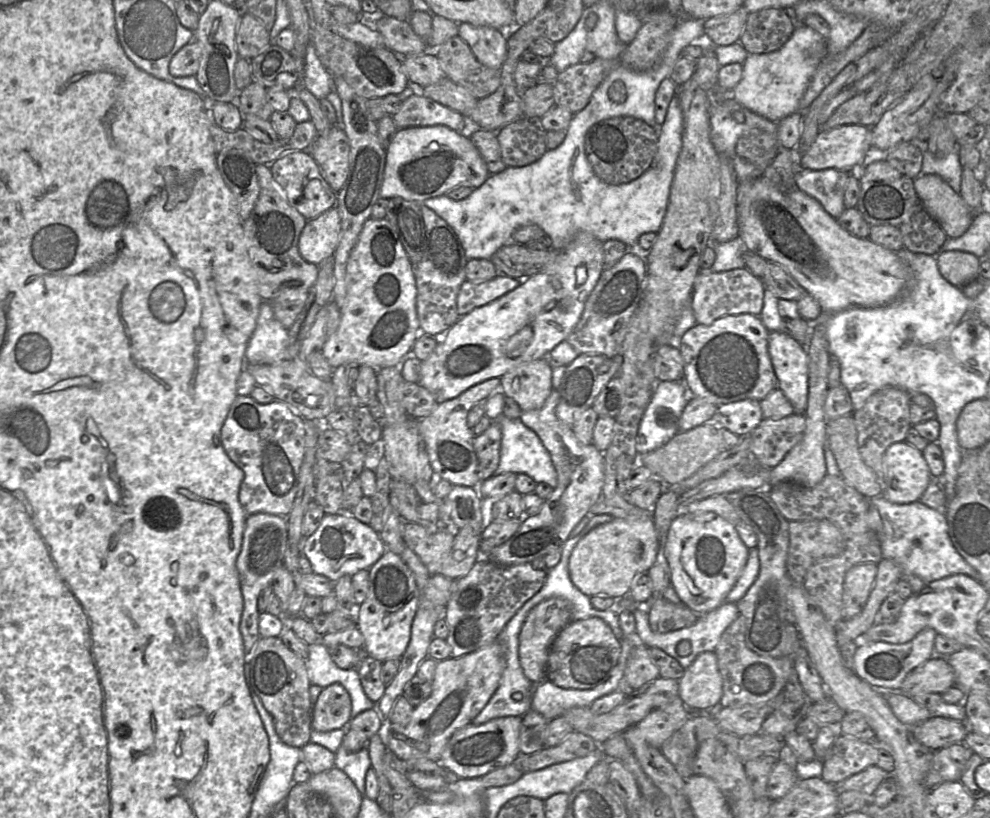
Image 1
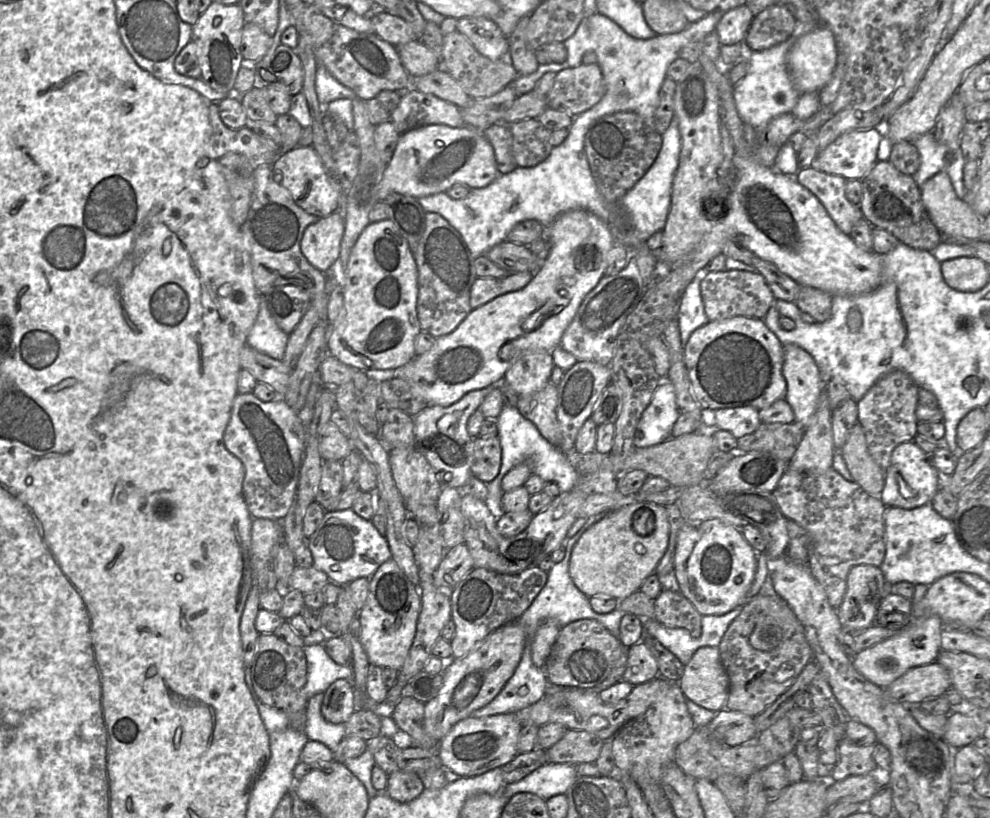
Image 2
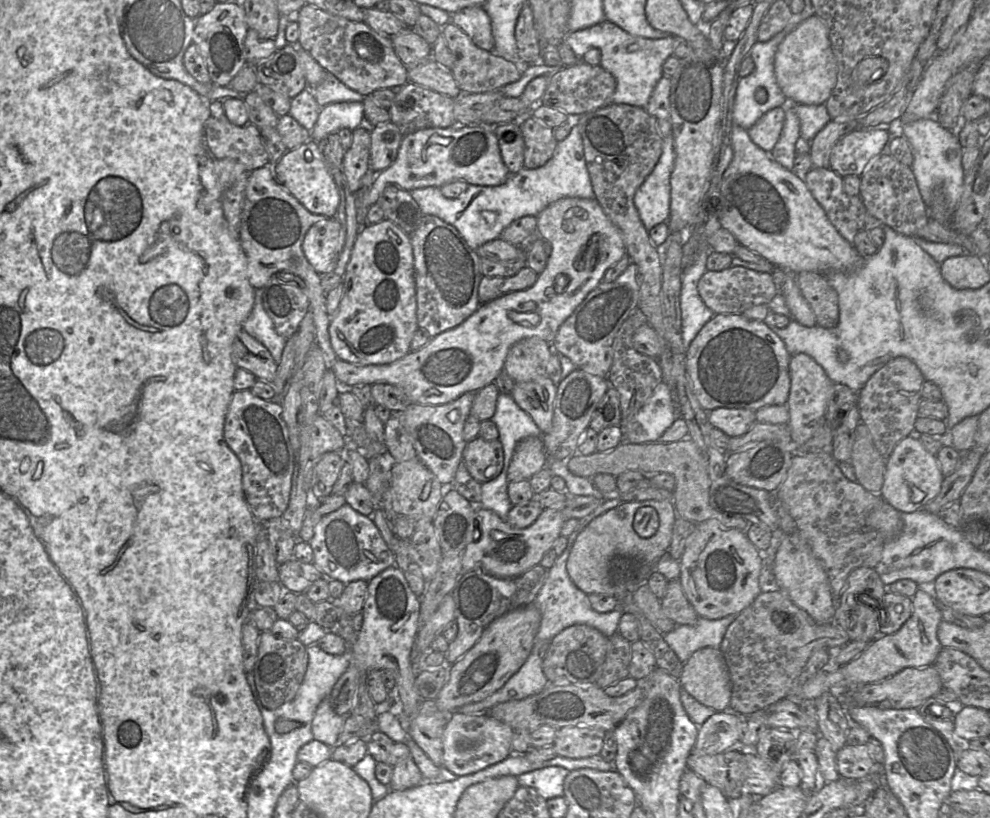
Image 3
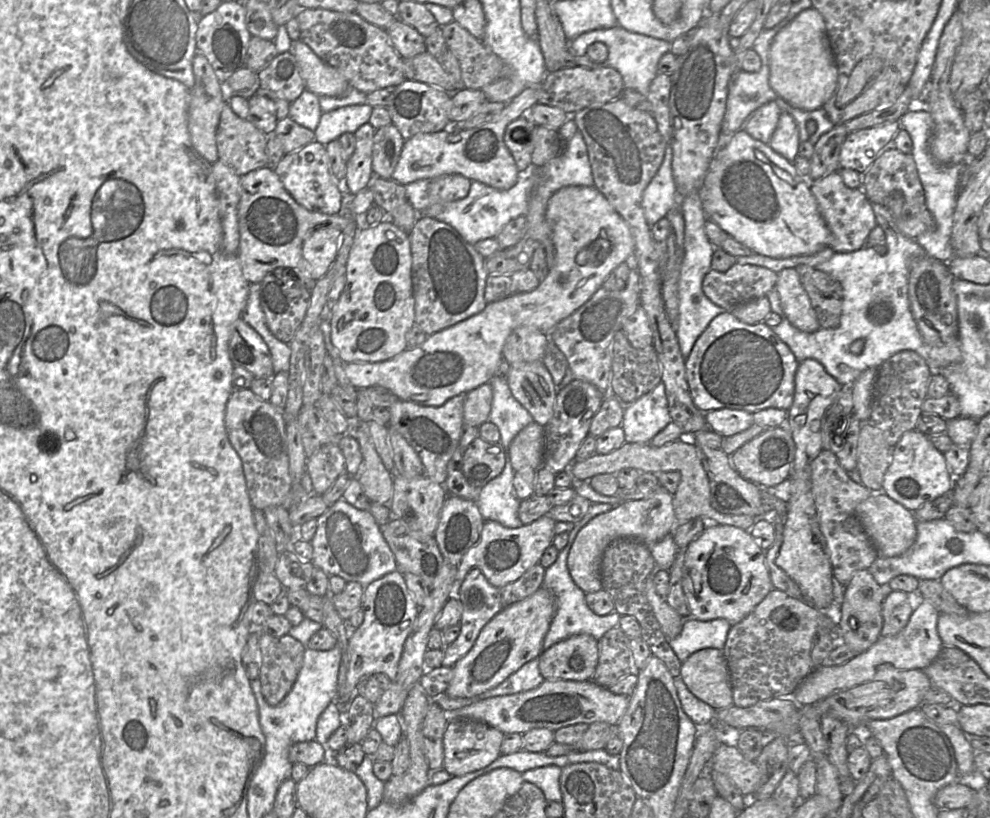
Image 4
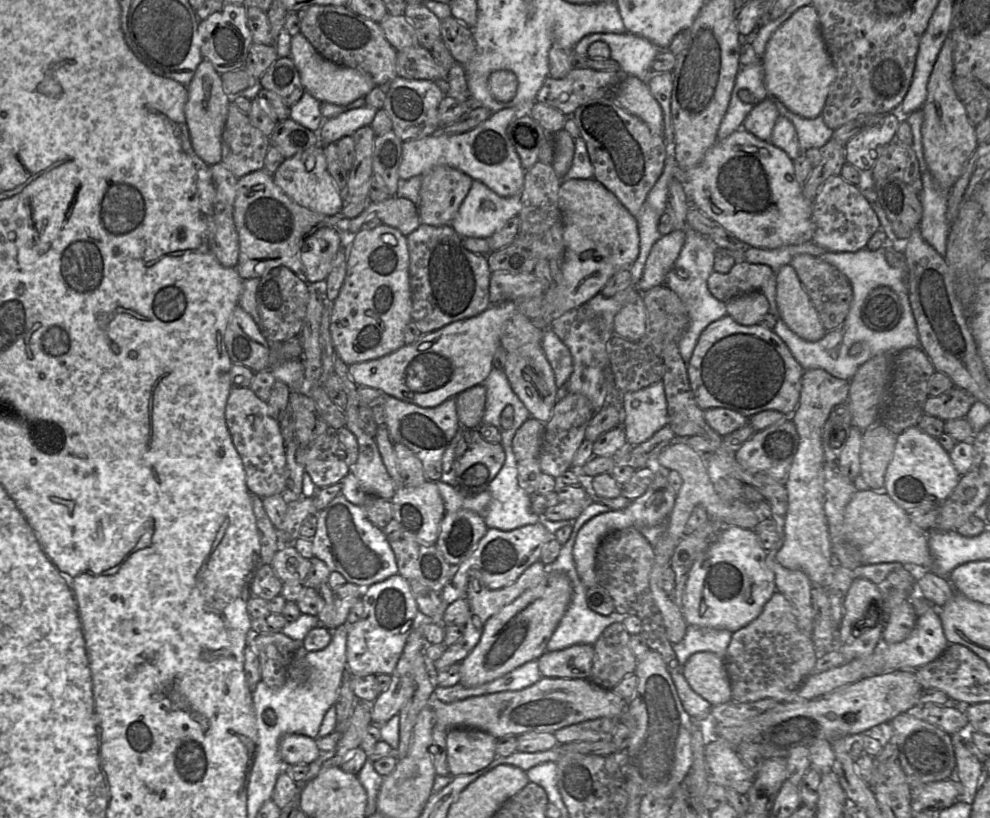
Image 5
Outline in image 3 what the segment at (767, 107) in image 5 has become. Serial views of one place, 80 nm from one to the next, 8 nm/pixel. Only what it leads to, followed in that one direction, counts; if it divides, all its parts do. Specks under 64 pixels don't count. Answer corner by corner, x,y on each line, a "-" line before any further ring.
785,106
766,112
747,130
752,142
765,152
771,153
781,135
785,114

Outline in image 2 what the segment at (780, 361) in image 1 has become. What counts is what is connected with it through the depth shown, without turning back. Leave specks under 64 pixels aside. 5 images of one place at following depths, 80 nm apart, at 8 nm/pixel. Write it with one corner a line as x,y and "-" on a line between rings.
787,344
783,345
783,352
782,374
786,380
786,395
784,399
792,408
795,421
806,429
816,411
818,400
822,392
825,391
826,383
814,359
807,351
798,345

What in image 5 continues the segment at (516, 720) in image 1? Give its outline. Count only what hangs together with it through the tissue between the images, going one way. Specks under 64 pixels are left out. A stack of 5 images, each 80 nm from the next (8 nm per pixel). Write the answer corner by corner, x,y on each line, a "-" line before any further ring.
454,728
446,733
446,754
450,776
473,774
496,757
494,736
475,729

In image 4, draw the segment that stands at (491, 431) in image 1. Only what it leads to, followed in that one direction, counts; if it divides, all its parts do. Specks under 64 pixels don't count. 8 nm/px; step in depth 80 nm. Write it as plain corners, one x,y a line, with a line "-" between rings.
476,437
465,449
462,458
462,473
466,481
481,488
497,477
505,466
505,452
499,442
488,442

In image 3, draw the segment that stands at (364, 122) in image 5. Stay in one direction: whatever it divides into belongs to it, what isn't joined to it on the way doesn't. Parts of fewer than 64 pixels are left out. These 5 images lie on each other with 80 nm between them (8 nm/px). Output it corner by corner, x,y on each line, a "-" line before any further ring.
362,102
331,103
320,109
319,117
311,131
311,139
315,142
326,139
330,134
341,129
354,131
364,122
364,106

